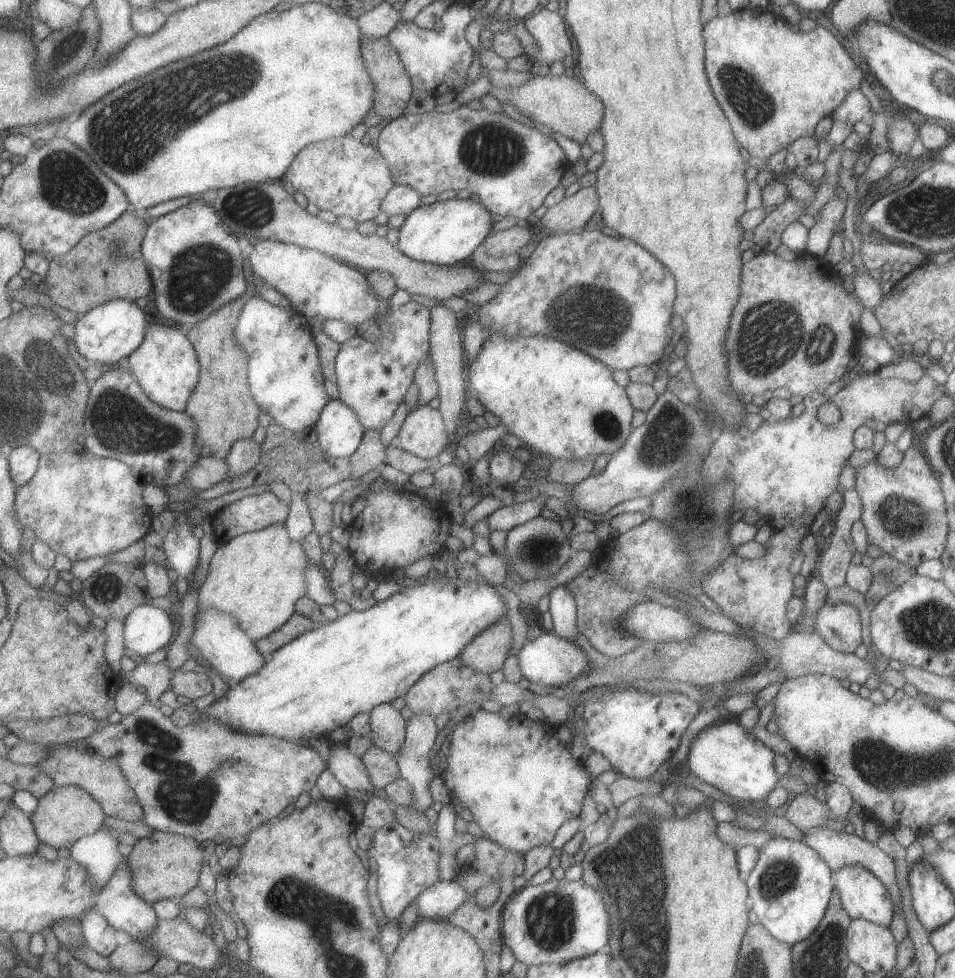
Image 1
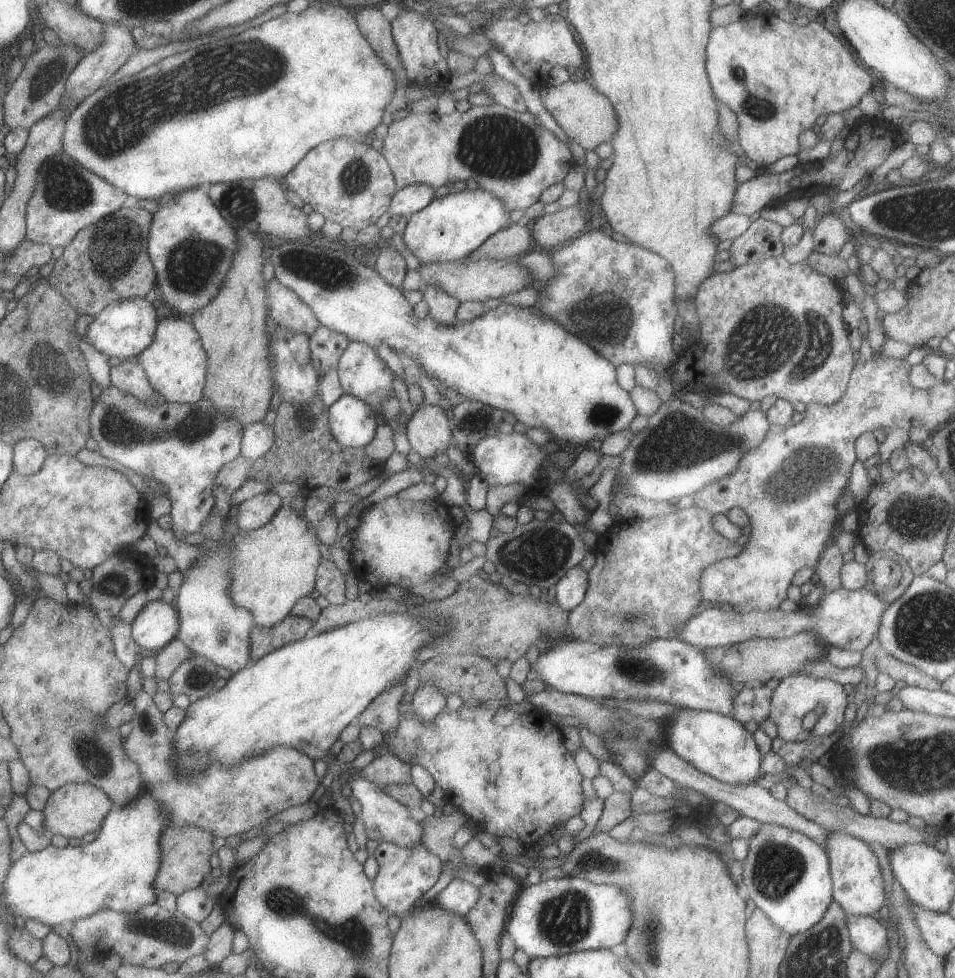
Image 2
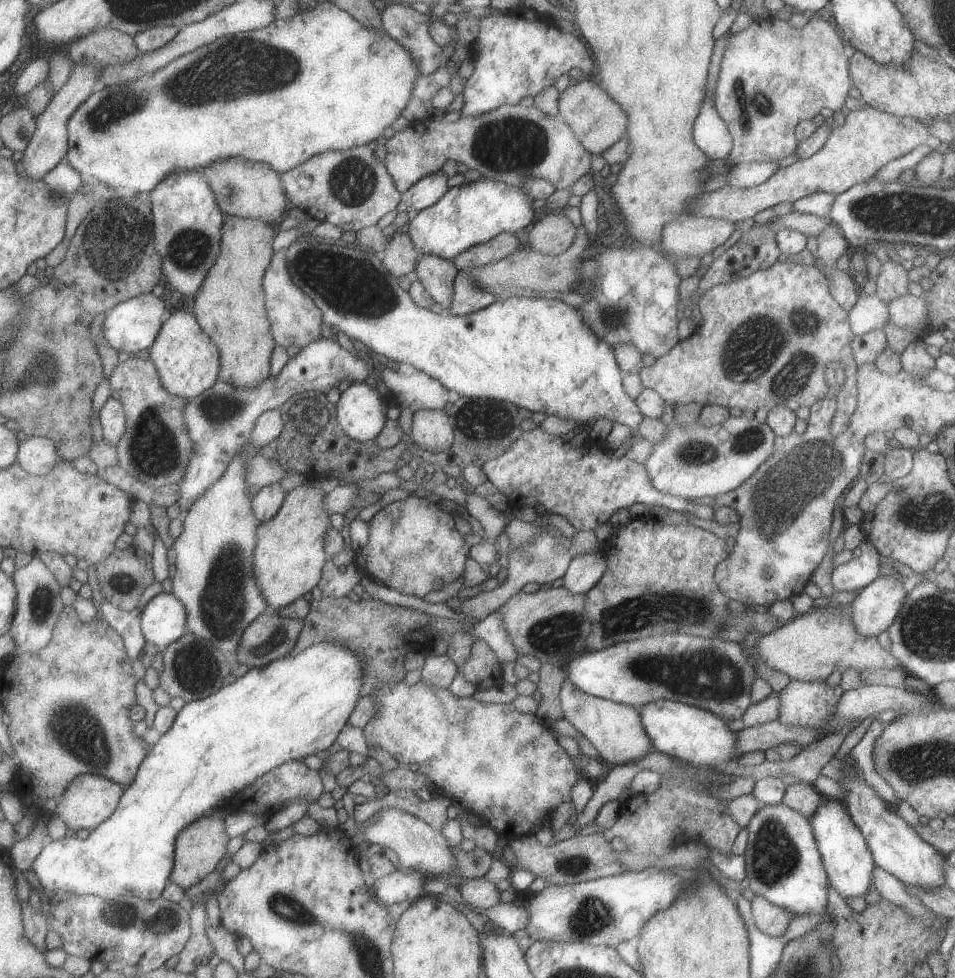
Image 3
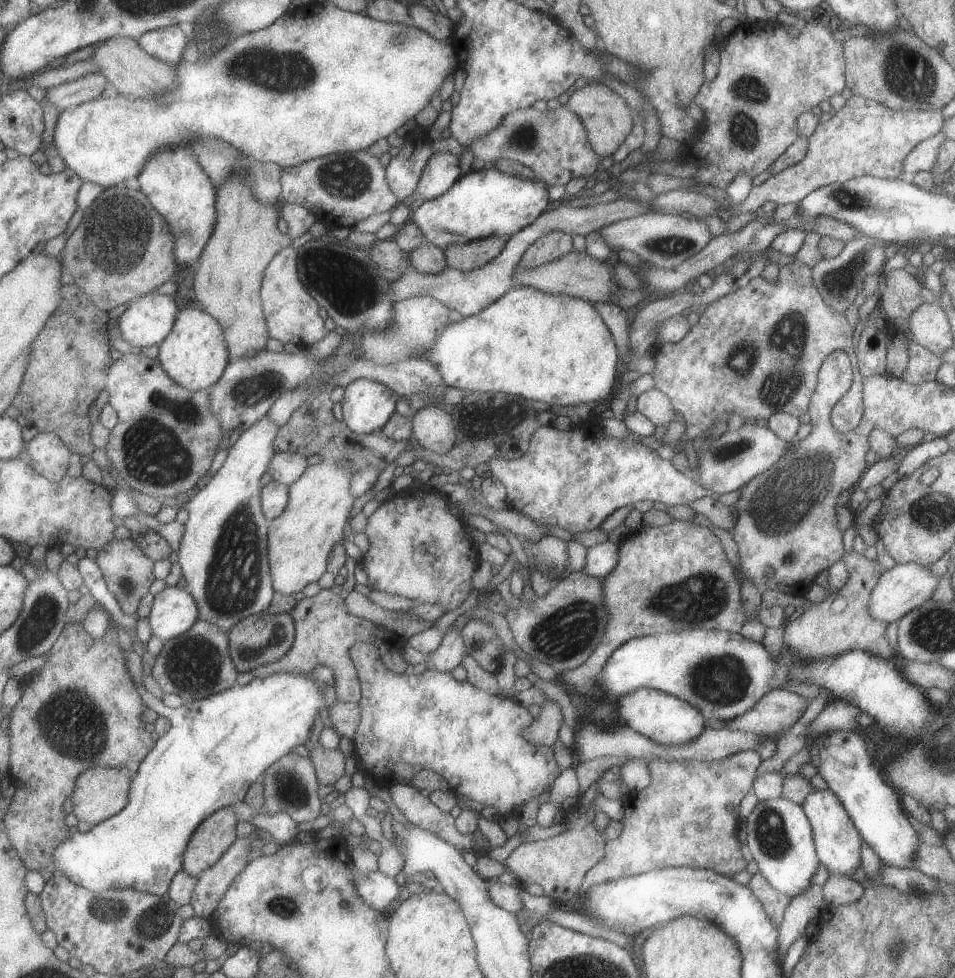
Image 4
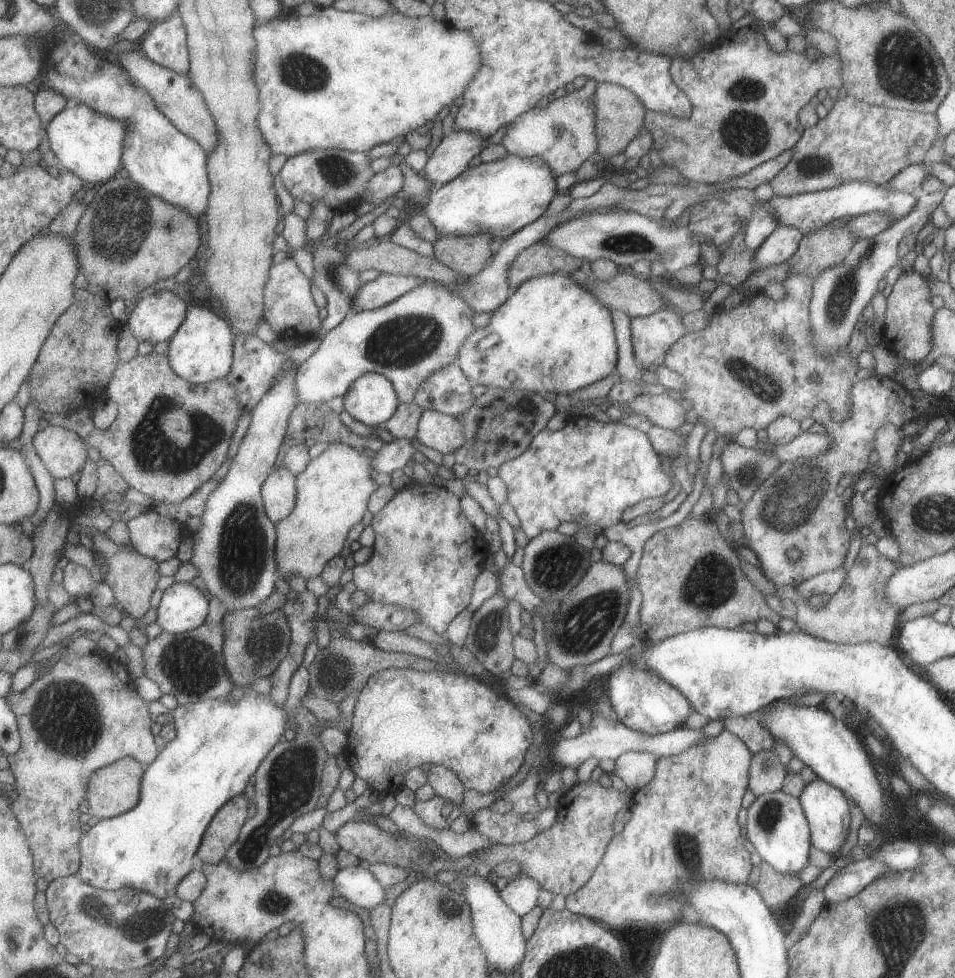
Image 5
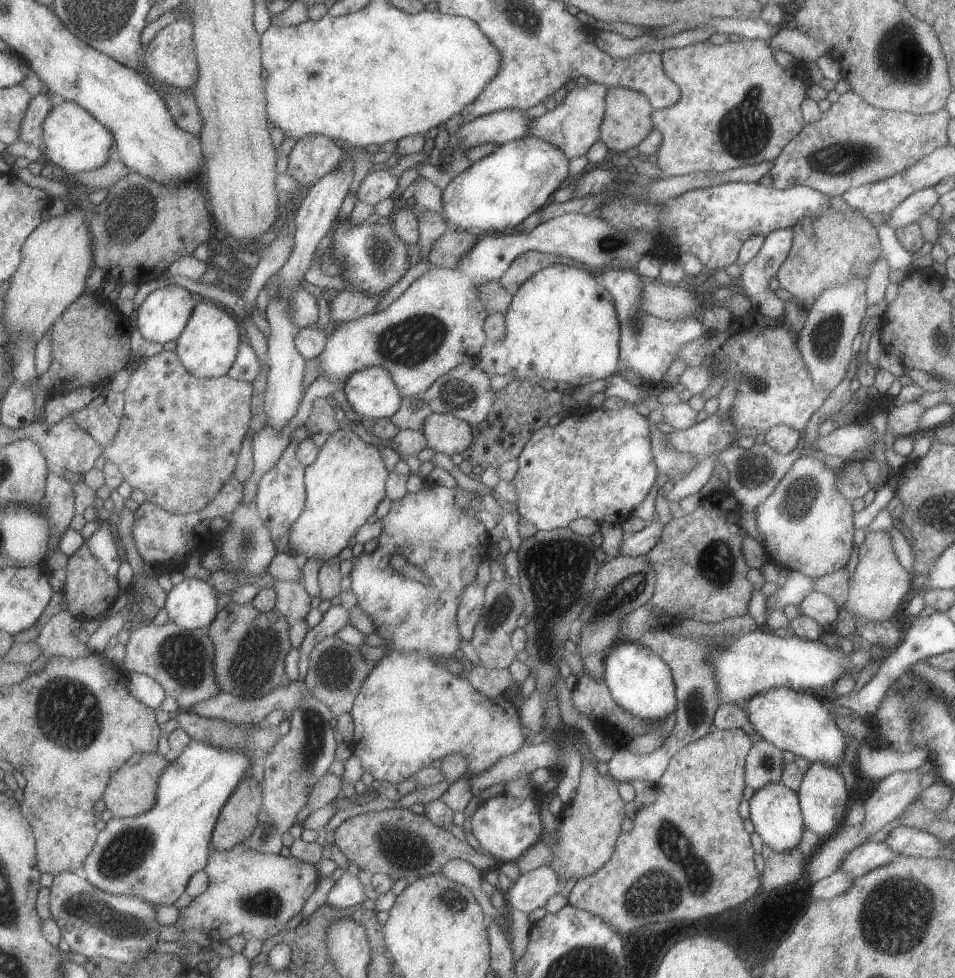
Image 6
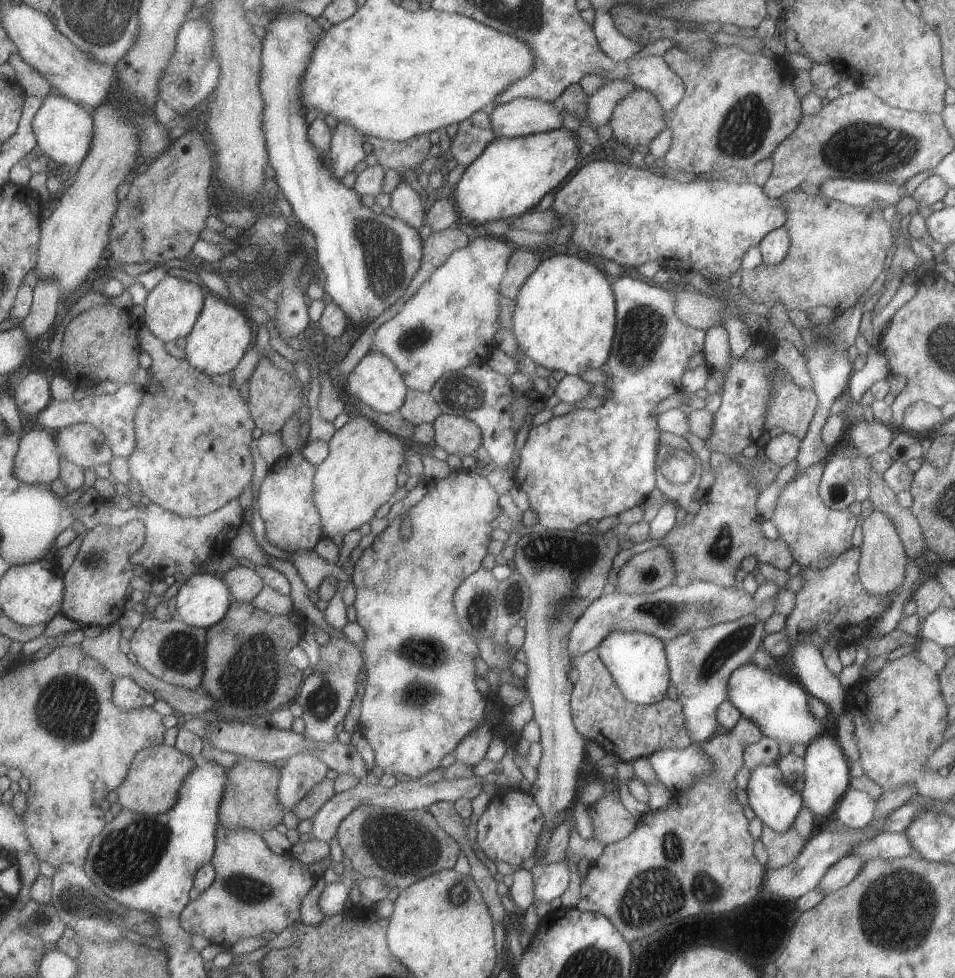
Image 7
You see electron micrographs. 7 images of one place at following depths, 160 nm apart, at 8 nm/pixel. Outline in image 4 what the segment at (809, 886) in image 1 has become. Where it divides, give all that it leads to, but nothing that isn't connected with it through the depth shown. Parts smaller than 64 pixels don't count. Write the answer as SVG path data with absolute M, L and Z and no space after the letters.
M782 796L759 801L745 818L745 830L745 842L758 872L777 892L791 898L811 884L810 876L819 862L811 825L801 806Z

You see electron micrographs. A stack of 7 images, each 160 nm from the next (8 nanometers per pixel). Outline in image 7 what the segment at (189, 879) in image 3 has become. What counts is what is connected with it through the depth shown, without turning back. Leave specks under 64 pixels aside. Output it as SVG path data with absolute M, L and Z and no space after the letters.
M237 757L236 764L226 769L224 792L221 795L220 824L225 828L248 828L256 833L272 832L281 822L284 808L278 801L277 790L280 770L272 764L259 764Z

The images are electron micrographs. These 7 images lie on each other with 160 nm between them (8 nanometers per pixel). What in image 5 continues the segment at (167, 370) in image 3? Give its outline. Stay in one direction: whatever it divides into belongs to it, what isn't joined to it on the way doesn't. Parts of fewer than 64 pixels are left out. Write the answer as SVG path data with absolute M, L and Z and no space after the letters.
M203 306L189 309L185 322L169 342L168 355L176 373L193 384L210 383L225 378L231 364L231 344L233 332L229 324L213 310Z

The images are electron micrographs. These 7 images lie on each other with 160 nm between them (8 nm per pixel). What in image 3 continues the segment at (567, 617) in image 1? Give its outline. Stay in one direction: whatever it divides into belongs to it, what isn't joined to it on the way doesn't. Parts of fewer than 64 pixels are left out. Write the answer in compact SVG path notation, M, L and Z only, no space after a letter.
M597 551L586 552L571 559L562 576L562 585L573 594L585 594L607 568L606 557Z

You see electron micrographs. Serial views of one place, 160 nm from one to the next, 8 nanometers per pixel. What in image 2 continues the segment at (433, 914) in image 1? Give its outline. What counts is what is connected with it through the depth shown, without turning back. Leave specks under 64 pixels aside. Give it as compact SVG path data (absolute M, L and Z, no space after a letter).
M453 877L447 887L435 896L433 903L447 912L453 912L464 918L465 914L475 906L477 898L479 898L477 887Z

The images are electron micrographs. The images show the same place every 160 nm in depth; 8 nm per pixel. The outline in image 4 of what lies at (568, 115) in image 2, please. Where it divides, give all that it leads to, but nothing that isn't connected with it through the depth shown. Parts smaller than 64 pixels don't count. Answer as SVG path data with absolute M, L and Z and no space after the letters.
M587 82L583 88L575 89L564 105L581 119L591 148L600 159L612 156L633 126L629 105L601 82Z

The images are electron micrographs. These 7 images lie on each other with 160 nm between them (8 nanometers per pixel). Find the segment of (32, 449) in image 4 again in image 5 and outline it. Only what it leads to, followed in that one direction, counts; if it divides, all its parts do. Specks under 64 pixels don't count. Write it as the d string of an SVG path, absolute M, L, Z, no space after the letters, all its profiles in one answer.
M48 424L35 435L34 448L55 478L71 478L73 474L81 471L90 459L92 448L87 448L85 442L86 440L75 431Z

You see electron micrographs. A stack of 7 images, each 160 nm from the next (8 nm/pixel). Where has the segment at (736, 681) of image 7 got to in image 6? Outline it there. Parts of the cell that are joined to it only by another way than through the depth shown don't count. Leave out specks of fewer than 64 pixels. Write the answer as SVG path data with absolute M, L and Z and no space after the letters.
M770 688L750 696L745 701L743 710L760 738L780 751L788 750L794 756L799 755L808 760L810 764L821 761L838 768L847 737L838 729L833 712L824 707L823 700L819 697L792 688Z

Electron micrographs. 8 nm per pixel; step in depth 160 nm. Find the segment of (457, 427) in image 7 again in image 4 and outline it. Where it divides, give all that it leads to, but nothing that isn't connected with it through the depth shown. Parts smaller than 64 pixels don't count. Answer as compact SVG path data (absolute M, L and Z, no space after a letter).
M435 405L419 407L411 419L412 435L422 449L442 455L457 441L457 428L448 409Z

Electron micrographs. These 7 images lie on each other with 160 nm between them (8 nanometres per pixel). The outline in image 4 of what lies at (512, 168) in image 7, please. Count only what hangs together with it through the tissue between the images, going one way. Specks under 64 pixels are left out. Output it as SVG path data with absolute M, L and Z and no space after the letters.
M489 167L461 175L445 192L423 201L411 220L422 232L425 242L442 249L485 237L508 238L532 223L547 208L547 202L547 188L542 181Z

